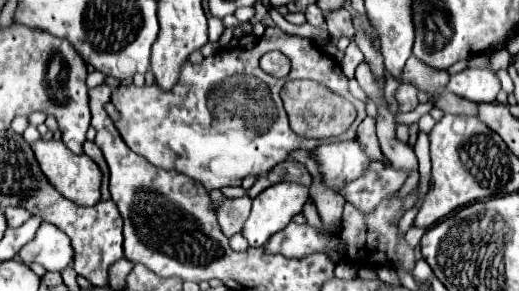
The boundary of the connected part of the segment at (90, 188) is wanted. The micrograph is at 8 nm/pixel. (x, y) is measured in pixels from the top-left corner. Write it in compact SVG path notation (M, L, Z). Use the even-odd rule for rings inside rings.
M38 139L32 143L32 151L40 163L40 169L44 171L44 175L50 179L50 183L66 197L70 197L70 201L74 201L76 205L96 205L100 201L100 179L102 173L98 169L98 165L88 157L88 155L76 155L72 153L62 139Z

